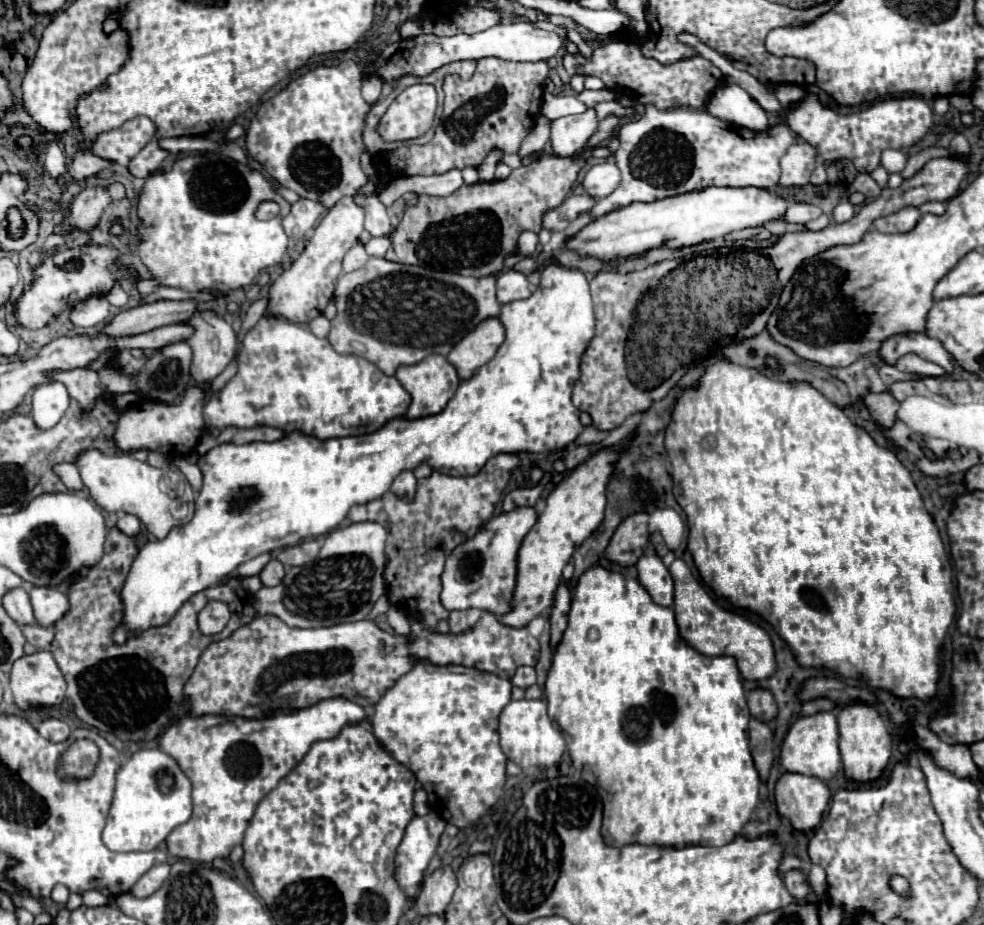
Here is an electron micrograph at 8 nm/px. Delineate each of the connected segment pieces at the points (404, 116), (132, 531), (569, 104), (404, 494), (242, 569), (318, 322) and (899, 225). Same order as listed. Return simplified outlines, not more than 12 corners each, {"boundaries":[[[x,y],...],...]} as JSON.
{"boundaries":[[[432,84],[398,94],[378,124],[386,142],[414,140],[434,122]],[[122,514],[116,528],[122,534],[138,536],[140,520],[132,514]],[[542,96],[542,114],[550,120],[588,110],[578,98]],[[402,472],[392,482],[392,492],[406,502],[416,494],[416,476]],[[260,554],[236,568],[238,576],[256,576],[270,560]],[[318,316],[308,324],[312,334],[326,338],[330,322]],[[908,206],[878,218],[878,232],[908,232],[916,226],[920,210]]]}

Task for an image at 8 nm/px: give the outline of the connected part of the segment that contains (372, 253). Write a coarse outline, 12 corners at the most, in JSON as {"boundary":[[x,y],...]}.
{"boundary":[[370,238],[364,248],[370,258],[380,258],[390,248],[390,238]]}

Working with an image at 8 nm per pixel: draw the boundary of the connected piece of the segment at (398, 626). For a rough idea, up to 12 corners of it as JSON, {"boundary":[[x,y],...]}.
{"boundary":[[394,606],[386,612],[394,632],[410,632],[404,612]]}

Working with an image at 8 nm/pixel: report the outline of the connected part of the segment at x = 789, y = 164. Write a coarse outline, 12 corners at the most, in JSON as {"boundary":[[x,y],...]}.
{"boundary":[[808,142],[794,144],[780,158],[780,186],[806,186],[816,168]]}

